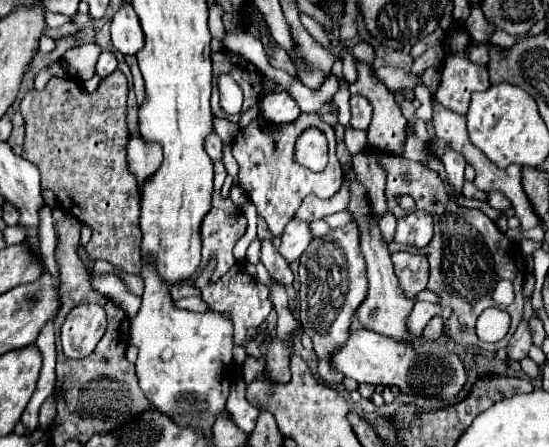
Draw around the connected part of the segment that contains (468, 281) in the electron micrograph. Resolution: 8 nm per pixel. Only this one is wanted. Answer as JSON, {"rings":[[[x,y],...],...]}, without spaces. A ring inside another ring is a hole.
{"rings":[[[378,153],[376,159],[380,159],[380,167],[384,167],[384,171],[388,175],[386,177],[388,211],[396,217],[402,217],[404,213],[396,203],[396,195],[406,193],[406,195],[414,197],[414,201],[416,201],[414,209],[428,211],[434,217],[434,237],[432,237],[430,245],[420,249],[420,253],[424,253],[430,263],[430,279],[428,279],[426,289],[434,291],[440,297],[442,307],[452,309],[452,317],[448,317],[446,323],[458,323],[456,325],[458,333],[452,333],[452,337],[448,337],[448,339],[452,339],[454,343],[458,343],[462,347],[478,347],[482,351],[492,351],[492,353],[500,347],[506,347],[508,339],[512,337],[512,333],[522,317],[522,295],[516,295],[512,305],[502,307],[492,299],[492,293],[500,279],[512,281],[514,291],[522,289],[522,283],[524,283],[524,271],[522,271],[522,261],[520,261],[522,253],[518,257],[516,243],[506,239],[506,235],[496,227],[496,223],[480,209],[458,207],[450,199],[440,175],[436,175],[436,171],[428,169],[424,163],[410,161],[410,159],[398,157],[398,155],[390,155],[390,153]],[[488,307],[502,307],[512,317],[508,335],[498,343],[482,343],[474,329],[476,319]],[[460,323],[466,325],[464,331],[460,331]]]}

